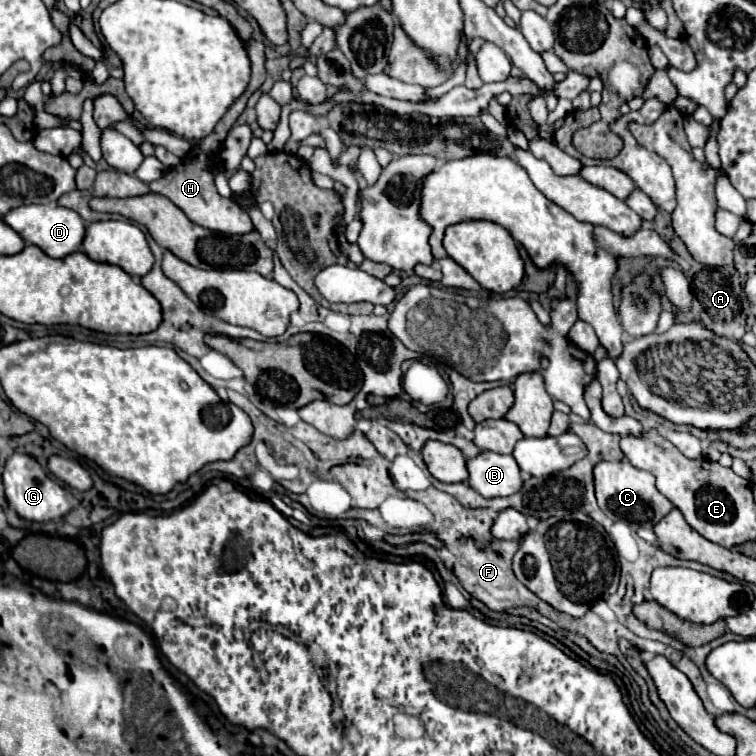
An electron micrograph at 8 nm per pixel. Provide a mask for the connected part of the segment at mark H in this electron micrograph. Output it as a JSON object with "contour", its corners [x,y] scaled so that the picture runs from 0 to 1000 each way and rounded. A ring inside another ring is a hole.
{"contour":[[[328,53],[325,58],[325,69],[331,77],[331,87],[333,87],[333,98],[331,98],[331,111],[325,116],[325,122],[312,132],[312,138],[307,138],[307,143],[302,143],[302,148],[294,153],[294,159],[286,164],[283,175],[278,180],[272,180],[270,185],[265,185],[262,190],[257,190],[254,201],[241,212],[241,217],[230,225],[220,225],[214,230],[214,235],[198,241],[198,251],[206,257],[214,257],[220,262],[225,262],[257,296],[265,296],[275,304],[286,304],[286,307],[296,307],[296,310],[328,310],[336,304],[336,296],[331,291],[331,286],[317,275],[317,270],[310,262],[294,262],[283,246],[283,233],[278,230],[278,209],[288,212],[288,198],[302,177],[302,172],[310,167],[312,156],[320,151],[320,146],[325,143],[328,130],[333,127],[336,119],[341,119],[349,108],[352,93],[349,93],[349,58],[341,53]]]}

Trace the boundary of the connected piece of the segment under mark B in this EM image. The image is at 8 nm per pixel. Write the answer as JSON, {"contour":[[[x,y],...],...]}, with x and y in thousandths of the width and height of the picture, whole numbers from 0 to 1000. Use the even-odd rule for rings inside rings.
{"contour":[[[635,598],[630,606],[616,608],[619,619],[619,643],[627,646],[640,659],[675,656],[688,648],[690,632],[683,608],[669,601]]]}

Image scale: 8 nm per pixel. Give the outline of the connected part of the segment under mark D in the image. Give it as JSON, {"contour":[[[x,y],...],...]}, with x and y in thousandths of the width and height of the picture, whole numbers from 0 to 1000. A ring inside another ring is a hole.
{"contour":[[[37,270],[16,275],[16,280],[5,283],[3,288],[16,304],[21,304],[34,323],[50,325],[56,333],[61,333],[66,341],[85,341],[95,333],[103,333],[108,328],[114,296],[106,291],[106,286],[90,275],[69,270]]]}

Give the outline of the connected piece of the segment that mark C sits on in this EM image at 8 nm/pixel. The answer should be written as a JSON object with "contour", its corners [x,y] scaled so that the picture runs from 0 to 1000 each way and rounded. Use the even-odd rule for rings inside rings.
{"contour":[[[831,608],[791,611],[786,616],[786,643],[794,675],[810,688],[828,688],[831,693],[860,698],[860,693],[865,696],[868,690],[873,690],[892,672],[889,664],[870,651],[865,630],[860,624],[839,619]]]}

